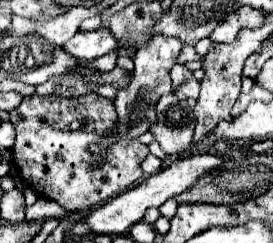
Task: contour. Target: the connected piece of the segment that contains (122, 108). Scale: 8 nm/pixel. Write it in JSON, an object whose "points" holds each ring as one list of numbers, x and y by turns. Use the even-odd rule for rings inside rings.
{"points":[[154,35,154,39,146,47,136,51,132,81,114,99,118,121,114,123,112,131,106,133,104,139,128,139,128,141,132,141,132,139,138,139,142,133,150,131,150,127,156,123,156,103,158,103,158,99,162,95,172,93,170,69,172,69,172,65,176,65,182,47,184,47,184,43,176,37]]}

